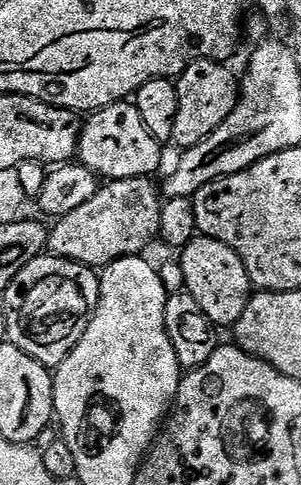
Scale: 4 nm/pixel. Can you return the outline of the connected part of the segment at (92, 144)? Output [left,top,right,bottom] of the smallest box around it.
[80,101,163,181]

